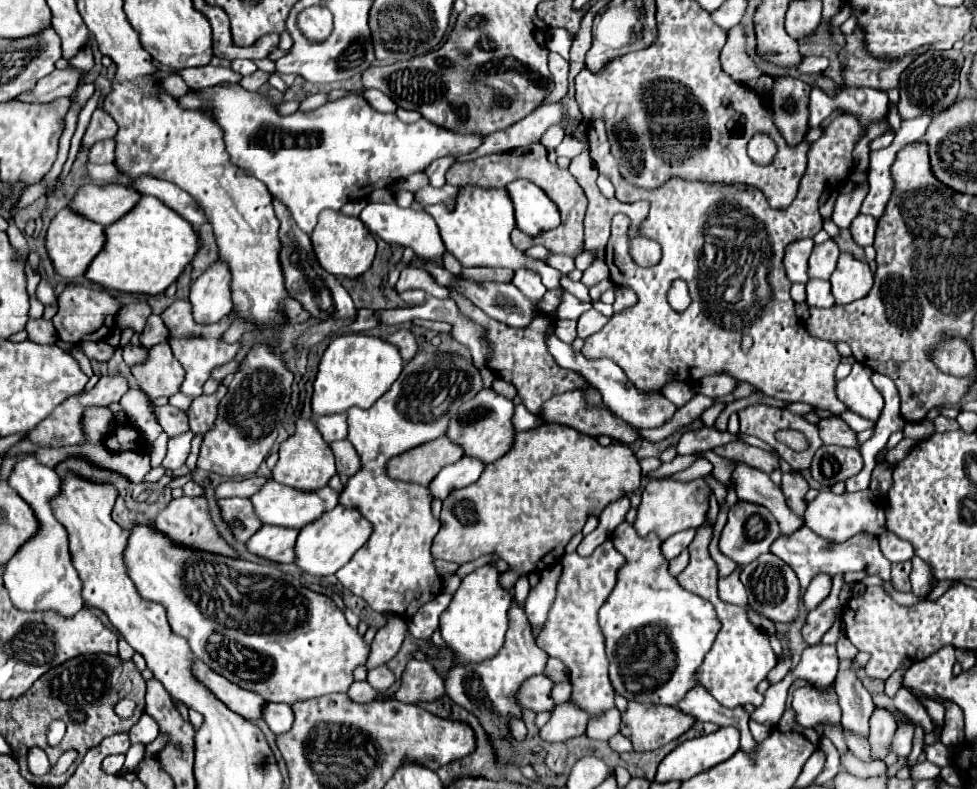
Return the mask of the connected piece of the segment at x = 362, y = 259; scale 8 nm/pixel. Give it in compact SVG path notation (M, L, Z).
M324 210L318 216L318 224L310 234L310 238L320 266L334 276L358 278L372 266L372 260L376 254L376 240L370 236L366 226L358 218L348 218L342 212Z

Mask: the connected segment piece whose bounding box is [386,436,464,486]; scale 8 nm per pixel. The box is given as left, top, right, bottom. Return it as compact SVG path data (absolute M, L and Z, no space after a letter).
M440 436L432 442L416 446L404 454L398 454L388 460L388 476L402 482L414 482L428 486L428 482L448 464L454 464L462 458L462 448L454 446L446 436Z

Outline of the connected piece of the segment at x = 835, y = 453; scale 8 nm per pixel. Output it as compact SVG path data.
M820 446L810 466L812 478L828 488L840 480L848 480L860 470L862 470L860 452L856 448L844 446Z

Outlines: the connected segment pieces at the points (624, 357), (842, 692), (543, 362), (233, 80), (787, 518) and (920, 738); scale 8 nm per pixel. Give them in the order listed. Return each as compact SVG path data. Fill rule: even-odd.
M842 114L836 118L826 132L810 144L808 168L800 182L798 196L794 198L794 206L774 210L760 192L744 192L740 186L702 184L678 178L658 190L626 186L610 154L604 122L594 120L588 128L592 158L598 170L614 184L620 202L650 202L650 212L640 224L640 234L660 244L662 258L656 266L638 266L630 256L630 218L622 216L612 220L612 236L606 248L610 280L618 286L630 286L638 302L610 316L602 330L588 336L582 354L586 358L610 358L620 364L628 380L640 390L660 390L662 384L670 380L694 384L708 374L728 372L732 378L746 380L775 399L807 403L835 415L847 411L836 396L838 380L834 372L840 354L832 342L806 334L804 322L800 334L800 318L794 314L794 302L788 292L790 280L784 274L782 256L790 242L812 238L822 228L818 198L826 188L836 188L852 172L852 150L858 136L860 126L854 116ZM714 226L730 230L726 248L734 258L716 270L706 270L706 266L702 266L698 284L698 262L704 258L706 232ZM618 272L626 278L618 278ZM676 278L688 282L692 296L692 304L682 314L676 314L666 300L668 288ZM744 334L750 334L754 340L748 354L740 348Z
M840 660L834 690L838 694L838 704L842 708L842 726L848 730L866 734L868 720L874 710L874 702L872 702L870 692L858 680L854 662Z
M450 290L450 296L455 300L462 314L484 328L486 342L490 342L488 368L498 378L502 378L502 380L506 380L506 382L516 386L518 396L522 398L524 406L532 414L538 414L542 410L544 402L548 402L552 396L564 394L564 392L572 392L572 390L584 390L586 404L590 404L590 406L600 406L602 404L602 394L598 392L598 388L588 384L578 372L560 368L554 362L554 358L550 356L548 344L546 344L546 334L554 332L554 320L548 314L536 314L534 320L528 326L512 328L512 326L506 326L506 324L502 324L498 320L489 318L481 309L455 290Z
M206 66L206 68L198 68L198 70L176 70L176 76L180 76L192 90L204 90L216 84L240 84L242 74L230 70L230 68L222 68L222 66Z
M738 464L732 472L736 482L736 494L740 500L758 500L758 504L772 510L778 518L780 530L784 536L794 534L798 528L804 526L804 518L798 516L786 502L786 496L780 486L776 486L768 474L762 470L750 468L748 464Z
M915 725L915 732L913 738L913 747L912 751L908 756L907 767L911 768L916 764L919 755L923 751L923 742L924 742L925 733L921 726Z

